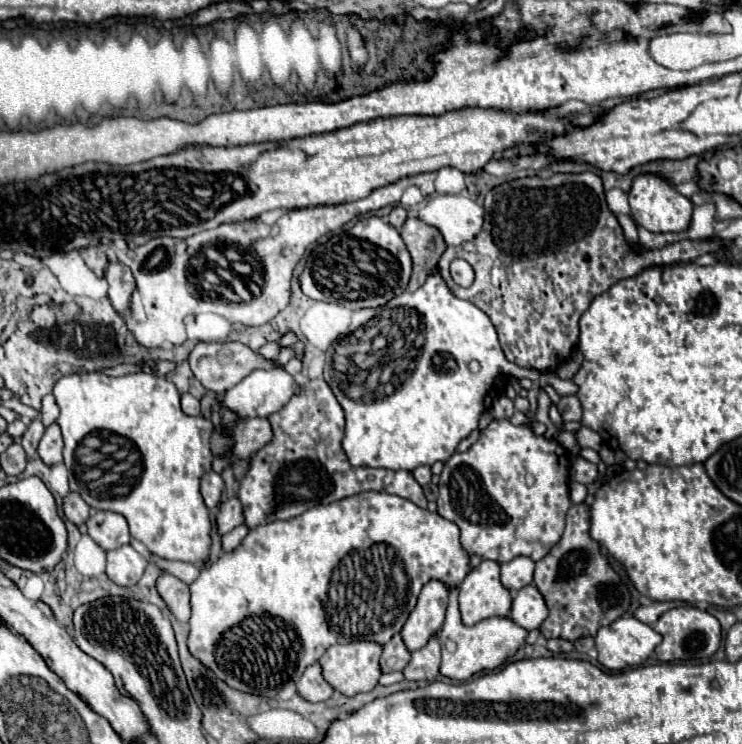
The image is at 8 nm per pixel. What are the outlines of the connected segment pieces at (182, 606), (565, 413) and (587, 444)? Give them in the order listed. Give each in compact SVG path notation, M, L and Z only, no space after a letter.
M163 574L157 580L157 590L161 598L167 602L169 610L175 614L175 618L183 624L189 622L191 618L191 604L189 604L189 586L181 582L179 578L171 574Z
M575 394L571 396L563 396L559 402L557 402L557 410L559 414L563 416L565 422L581 422L581 404L577 400Z
M581 426L575 432L575 440L577 440L579 448L593 448L593 450L599 450L601 448L601 436L597 436L597 432L593 432L587 426Z

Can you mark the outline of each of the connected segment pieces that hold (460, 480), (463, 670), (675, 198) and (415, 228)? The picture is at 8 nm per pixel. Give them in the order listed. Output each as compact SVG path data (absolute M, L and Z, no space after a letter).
M493 420L481 430L479 440L467 450L453 454L439 476L437 514L461 530L461 544L469 554L495 562L509 562L517 556L541 560L561 538L569 500L569 454L567 450L543 436L535 436L527 426L513 426L509 420Z
M453 588L449 594L445 624L437 634L439 644L441 644L441 652L443 652L441 674L451 678L451 680L463 682L481 670L495 670L521 648L521 644L525 642L525 636L527 636L527 630L513 624L513 620L509 620L509 618L497 618L495 616L489 620L481 620L475 626L465 626L461 622L461 614L459 614L457 590Z
M637 176L637 180L633 180L629 190L629 206L635 224L649 232L681 232L689 226L693 212L691 200L671 190L669 182L657 180L657 176Z
M407 218L407 222L403 224L401 228L401 238L411 254L411 260L413 260L413 272L411 272L411 280L409 280L409 290L417 290L429 270L433 266L437 266L437 258L439 258L439 252L443 250L443 246L437 246L437 228L417 220L417 218Z

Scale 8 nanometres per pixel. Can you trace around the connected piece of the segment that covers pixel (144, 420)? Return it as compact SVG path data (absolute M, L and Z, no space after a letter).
M97 372L63 376L55 384L53 396L61 410L57 424L65 440L63 464L69 472L71 492L77 492L95 510L109 510L125 516L131 536L141 540L151 554L165 560L191 564L203 562L211 544L211 520L209 510L201 500L197 480L201 478L201 472L211 470L211 420L185 416L179 406L175 384L145 372L119 378L109 378Z

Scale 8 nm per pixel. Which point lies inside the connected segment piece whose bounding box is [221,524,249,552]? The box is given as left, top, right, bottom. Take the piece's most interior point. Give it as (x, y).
(230, 541)

